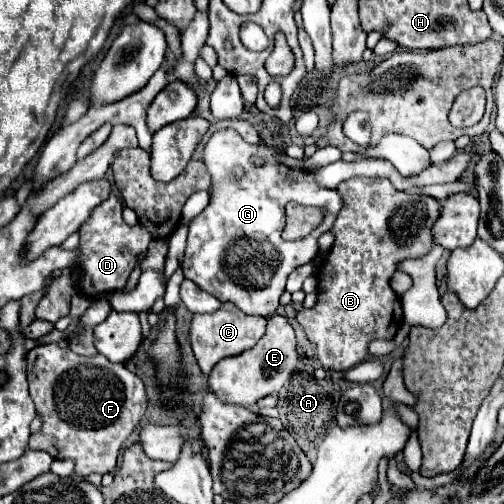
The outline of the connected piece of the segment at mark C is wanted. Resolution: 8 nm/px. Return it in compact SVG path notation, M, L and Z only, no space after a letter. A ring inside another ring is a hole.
M224 302L220 310L212 314L194 314L190 324L190 342L192 342L192 350L202 374L208 376L222 358L236 356L252 348L264 336L264 328L266 328L266 318L248 316L240 312L240 308L236 308L232 302Z

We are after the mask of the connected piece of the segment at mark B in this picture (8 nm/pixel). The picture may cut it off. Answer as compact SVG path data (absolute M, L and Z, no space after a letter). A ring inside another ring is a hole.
M350 178L338 186L344 200L332 234L336 236L326 262L320 266L318 278L318 302L306 310L296 312L298 324L304 328L310 342L318 346L318 360L330 372L346 372L360 364L368 356L370 340L388 340L402 324L400 298L390 290L390 278L396 272L396 264L406 258L420 258L432 250L432 224L438 218L440 204L436 198L424 194L398 192L386 178Z

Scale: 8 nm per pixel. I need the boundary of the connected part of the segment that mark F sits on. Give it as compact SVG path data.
M42 344L28 352L26 374L36 412L44 418L42 430L30 436L30 450L44 450L50 456L76 462L76 474L106 474L116 470L122 442L138 426L146 412L148 398L144 382L124 364L112 364L106 356L80 356L68 346Z

